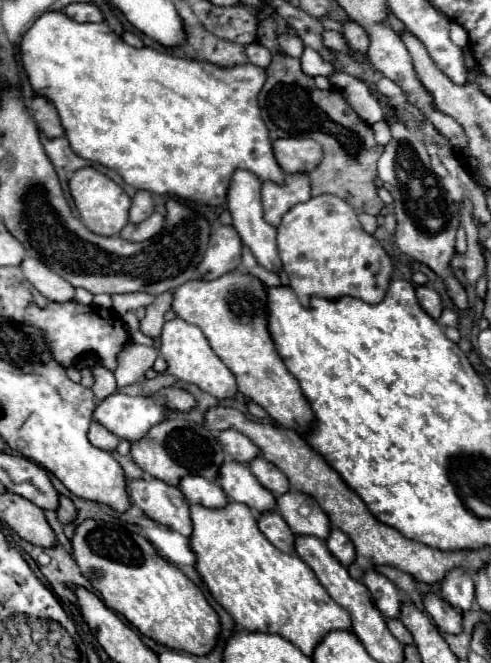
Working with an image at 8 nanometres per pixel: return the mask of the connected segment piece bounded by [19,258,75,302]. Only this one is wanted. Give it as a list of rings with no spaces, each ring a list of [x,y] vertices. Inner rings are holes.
[[[23,258],[19,268],[21,268],[23,278],[35,290],[39,290],[47,300],[51,300],[51,302],[69,302],[69,300],[73,300],[75,288],[71,284],[67,284],[67,280],[63,280],[59,274],[51,272],[39,260]]]

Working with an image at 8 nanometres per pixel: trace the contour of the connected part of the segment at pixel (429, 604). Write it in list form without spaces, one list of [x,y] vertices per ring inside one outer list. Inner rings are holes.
[[[433,592],[423,594],[423,606],[435,620],[437,628],[449,634],[461,632],[461,612],[455,610],[451,604],[447,604],[443,598],[439,598]]]

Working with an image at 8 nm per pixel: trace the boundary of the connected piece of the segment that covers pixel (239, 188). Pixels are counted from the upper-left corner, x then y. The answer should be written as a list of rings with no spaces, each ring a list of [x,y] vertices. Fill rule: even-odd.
[[[235,170],[231,176],[231,184],[229,184],[229,192],[227,192],[227,210],[233,216],[233,226],[237,228],[241,242],[245,246],[251,248],[253,256],[257,258],[257,262],[271,270],[277,272],[281,268],[281,260],[279,260],[279,252],[277,252],[277,244],[275,244],[275,226],[267,224],[263,218],[263,206],[261,206],[261,180],[249,172],[249,170]]]

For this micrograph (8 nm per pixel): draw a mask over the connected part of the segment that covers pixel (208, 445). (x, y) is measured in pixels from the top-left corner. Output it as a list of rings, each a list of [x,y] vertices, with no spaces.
[[[189,420],[159,422],[141,440],[131,442],[129,454],[143,472],[169,484],[177,484],[179,476],[185,476],[185,474],[199,474],[207,480],[217,480],[219,468],[227,458],[227,454],[215,440],[215,434],[207,430],[205,426],[189,422]]]

